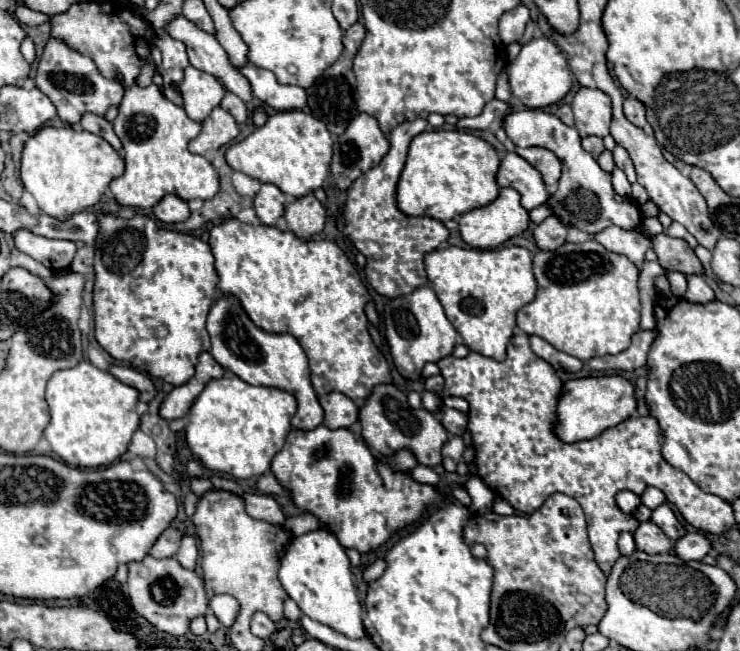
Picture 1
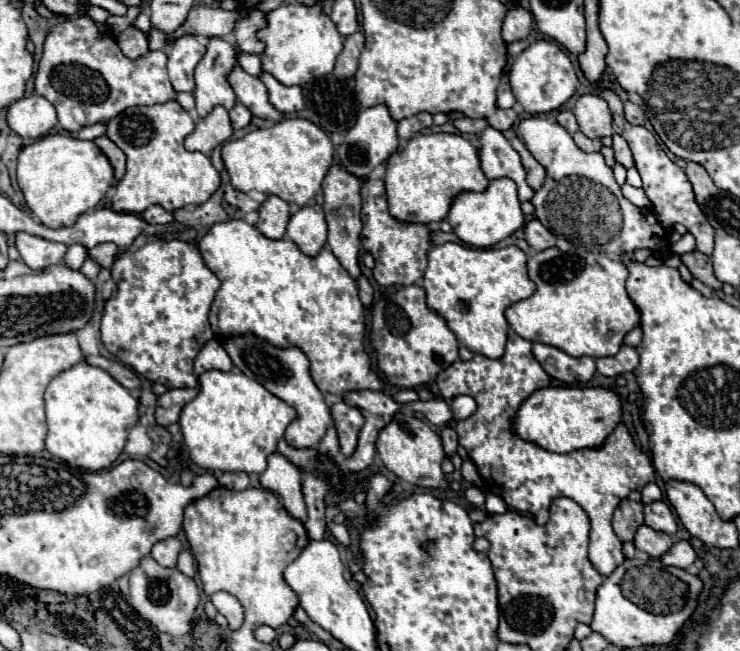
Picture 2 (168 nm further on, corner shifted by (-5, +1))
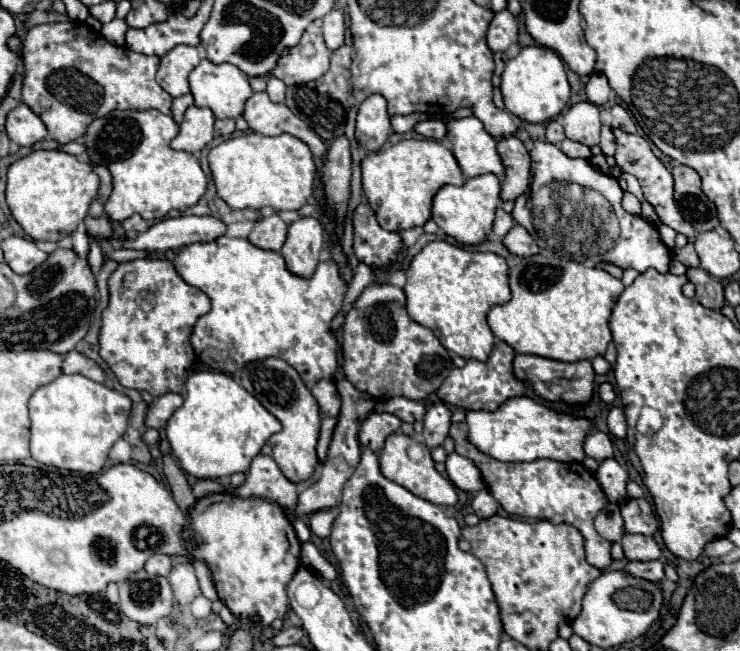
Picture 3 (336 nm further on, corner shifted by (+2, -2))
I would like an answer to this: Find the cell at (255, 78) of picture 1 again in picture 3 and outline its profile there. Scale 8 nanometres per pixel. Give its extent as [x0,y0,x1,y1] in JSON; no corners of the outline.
[267,78,285,102]

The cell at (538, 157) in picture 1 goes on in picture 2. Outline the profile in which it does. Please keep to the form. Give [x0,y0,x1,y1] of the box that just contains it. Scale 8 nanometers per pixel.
[510,137,546,189]

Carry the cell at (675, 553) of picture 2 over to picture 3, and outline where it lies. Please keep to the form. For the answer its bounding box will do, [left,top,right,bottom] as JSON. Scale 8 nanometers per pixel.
[625,560,665,582]

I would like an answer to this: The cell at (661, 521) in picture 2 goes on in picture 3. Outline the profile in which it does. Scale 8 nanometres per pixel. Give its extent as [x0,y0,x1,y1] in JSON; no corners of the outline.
[621,498,659,534]

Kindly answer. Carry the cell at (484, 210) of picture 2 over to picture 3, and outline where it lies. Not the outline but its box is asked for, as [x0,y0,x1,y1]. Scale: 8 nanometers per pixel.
[433,174,501,244]

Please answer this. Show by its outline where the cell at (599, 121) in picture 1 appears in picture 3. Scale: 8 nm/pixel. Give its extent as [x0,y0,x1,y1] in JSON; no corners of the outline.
[563,102,601,148]

